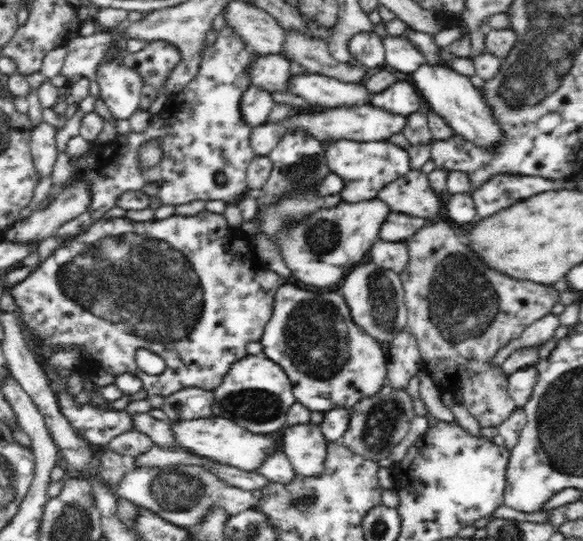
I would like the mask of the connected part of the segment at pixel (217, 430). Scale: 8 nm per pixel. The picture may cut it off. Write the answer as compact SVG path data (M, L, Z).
M214 416L196 418L196 420L180 420L180 422L170 423L169 428L172 429L173 440L176 440L178 446L188 452L235 466L246 472L256 472L264 460L281 450L278 435L254 434L227 418Z

